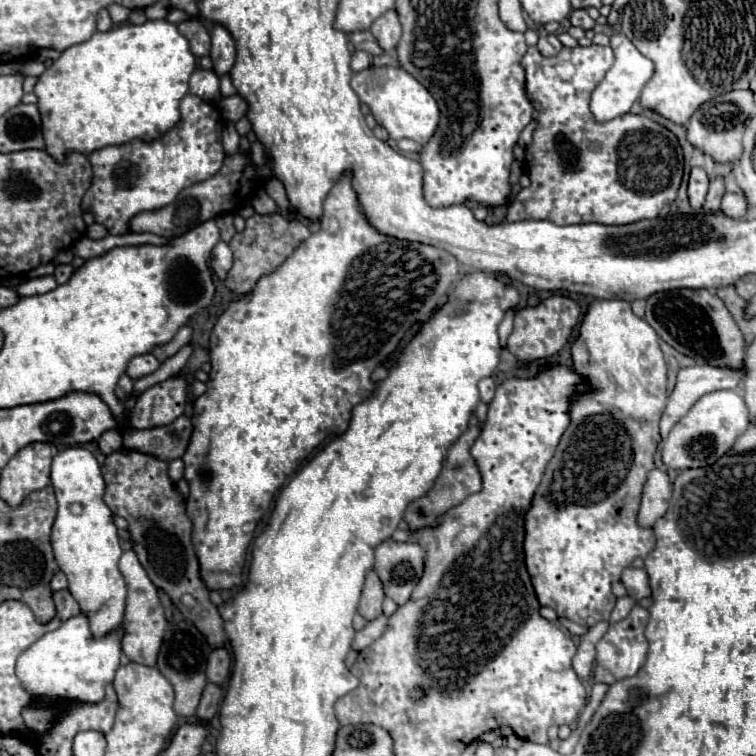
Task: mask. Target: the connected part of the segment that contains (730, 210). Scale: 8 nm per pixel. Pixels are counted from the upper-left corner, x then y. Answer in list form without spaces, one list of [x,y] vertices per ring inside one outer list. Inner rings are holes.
[[[726,193],[722,197],[722,213],[732,219],[744,219],[748,215],[748,203],[738,193]]]

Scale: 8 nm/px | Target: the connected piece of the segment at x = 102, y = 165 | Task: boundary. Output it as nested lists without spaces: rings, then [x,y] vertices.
[[[188,93],[180,103],[180,113],[180,121],[168,133],[150,143],[134,139],[130,143],[110,145],[88,155],[94,175],[90,189],[82,199],[82,209],[84,213],[92,213],[94,221],[104,225],[108,233],[130,233],[128,225],[134,215],[166,207],[184,187],[212,177],[222,167],[226,153],[222,147],[224,119],[220,111]]]

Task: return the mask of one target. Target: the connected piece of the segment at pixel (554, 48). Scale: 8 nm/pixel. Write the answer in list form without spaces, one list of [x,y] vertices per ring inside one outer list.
[[[542,33],[540,35],[540,41],[538,41],[538,51],[546,57],[552,57],[556,55],[564,45],[560,43],[560,39],[556,35],[548,35],[548,33]]]

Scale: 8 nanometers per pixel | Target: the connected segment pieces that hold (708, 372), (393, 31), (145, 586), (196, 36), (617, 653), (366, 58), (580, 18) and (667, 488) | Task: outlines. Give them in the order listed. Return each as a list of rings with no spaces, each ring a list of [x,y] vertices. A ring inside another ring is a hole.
[[[694,365],[694,367],[680,369],[676,377],[676,387],[668,395],[668,405],[660,419],[662,439],[702,395],[718,389],[736,389],[736,385],[742,379],[744,373],[736,369],[718,369],[710,365]]]
[[[388,11],[384,13],[382,17],[378,17],[372,27],[370,27],[370,33],[376,37],[378,45],[388,53],[392,51],[398,41],[400,41],[400,35],[402,35],[402,27],[400,27],[400,21],[398,21],[398,15],[396,11]]]
[[[130,549],[124,551],[120,557],[120,571],[126,579],[126,587],[128,587],[128,599],[126,599],[126,621],[124,621],[124,641],[122,641],[122,651],[128,655],[130,661],[134,663],[142,663],[148,667],[156,665],[156,655],[158,649],[162,645],[168,621],[164,617],[164,607],[158,599],[158,589],[154,587],[154,583],[150,581],[150,577],[146,575],[146,569],[140,565],[138,555]]]
[[[198,19],[184,21],[184,23],[178,25],[178,29],[190,41],[190,51],[194,51],[196,57],[202,57],[202,55],[210,53],[210,33]]]
[[[636,605],[630,615],[606,631],[606,635],[598,641],[596,645],[596,667],[594,667],[594,683],[606,683],[612,685],[620,679],[636,675],[636,671],[644,665],[646,661],[646,651],[648,651],[648,641],[644,637],[644,627],[648,623],[648,611],[640,605]]]
[[[356,51],[352,55],[352,71],[364,71],[366,67],[372,65],[372,55],[366,51]]]
[[[576,9],[576,11],[572,11],[570,21],[572,21],[574,27],[582,27],[584,31],[586,31],[586,29],[594,29],[594,25],[596,25],[596,21],[594,21],[584,9]]]
[[[652,469],[642,489],[642,505],[638,513],[638,523],[642,527],[652,527],[654,521],[666,513],[670,495],[672,495],[672,485],[670,485],[668,473],[662,469]]]

